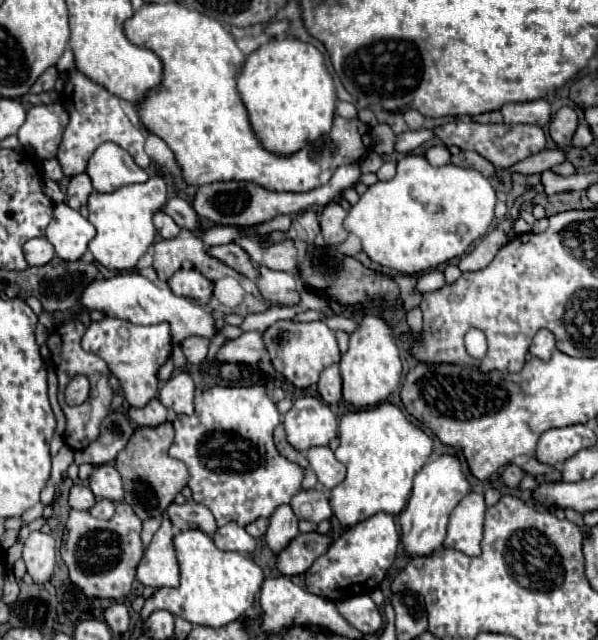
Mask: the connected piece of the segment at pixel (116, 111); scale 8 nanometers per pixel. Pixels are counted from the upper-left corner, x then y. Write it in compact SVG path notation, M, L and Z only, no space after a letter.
M73 67L73 69L69 69L69 77L61 91L61 101L69 113L69 125L63 133L63 141L61 141L57 159L67 177L83 173L87 169L87 161L93 155L93 151L105 141L113 141L113 143L121 145L135 159L135 163L139 167L143 167L143 169L149 167L151 159L143 151L143 143L145 143L143 131L131 125L129 117L125 115L123 107L119 105L119 99L115 95L111 95L105 87L93 83L89 77L85 77L81 71L77 71Z

